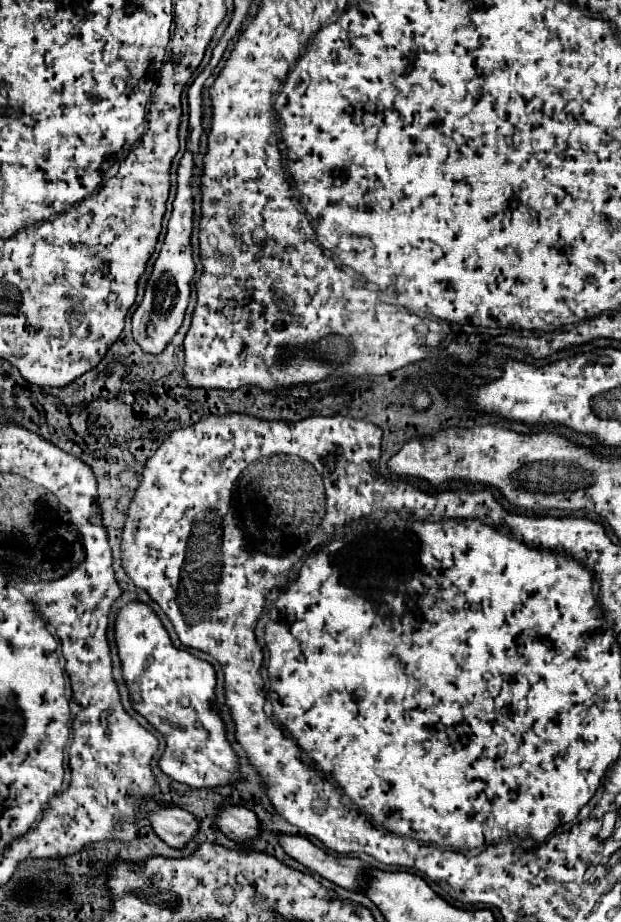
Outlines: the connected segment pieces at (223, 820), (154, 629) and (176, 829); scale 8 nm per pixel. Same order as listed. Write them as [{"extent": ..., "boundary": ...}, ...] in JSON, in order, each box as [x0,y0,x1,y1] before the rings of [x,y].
[{"extent":[215,805,259,843],"boundary":[[[223,805],[217,809],[215,825],[225,833],[229,839],[245,843],[259,835],[259,821],[257,815],[239,805]]]},{"extent":[115,603,241,789],"boundary":[[[129,603],[119,609],[115,617],[115,645],[121,659],[123,681],[129,689],[133,709],[143,715],[163,737],[165,751],[159,759],[159,767],[165,775],[175,779],[177,783],[185,783],[195,789],[217,787],[225,783],[233,783],[241,779],[237,771],[237,757],[225,739],[225,725],[215,709],[215,669],[211,663],[193,657],[189,651],[175,649],[171,639],[159,621],[159,617],[145,603]]]},{"extent":[149,807,197,849],"boundary":[[[161,807],[157,811],[151,811],[149,823],[159,839],[177,849],[181,849],[197,833],[197,819],[189,811],[179,807]]]}]

